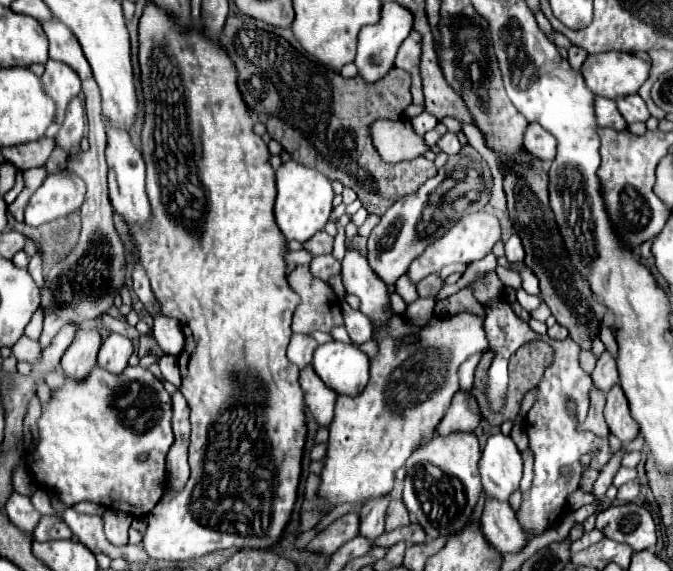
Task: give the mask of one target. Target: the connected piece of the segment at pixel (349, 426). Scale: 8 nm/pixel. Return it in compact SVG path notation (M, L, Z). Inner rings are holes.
M461 312L461 314L451 316L451 318L433 318L433 320L429 322L429 326L419 332L419 338L421 338L419 346L413 346L413 348L409 350L409 346L403 344L399 352L393 352L395 340L397 340L399 336L403 338L405 334L409 334L409 324L407 324L407 322L403 320L403 316L401 316L401 320L397 320L397 324L393 324L393 336L389 336L389 340L385 340L385 342L377 342L377 344L379 344L379 352L377 352L377 356L371 360L369 384L365 386L365 390L363 390L359 396L353 396L353 398L351 398L351 396L339 396L339 398L337 398L337 404L335 404L335 418L333 418L333 422L331 422L331 426L329 426L327 456L325 456L325 460L323 460L325 466L323 466L323 470L321 470L321 484L319 484L319 488L317 488L317 496L319 496L321 502L329 502L329 504L333 504L333 506L337 506L337 504L365 504L365 502L371 500L371 498L389 496L391 490L393 490L393 484L395 484L395 470L403 468L405 462L407 462L407 458L409 458L419 446L423 446L427 440L431 440L431 438L435 436L437 424L441 422L441 418L443 418L443 414L447 412L447 408L449 408L449 404L451 404L455 392L459 390L459 382L457 382L457 368L459 368L459 364L465 362L465 360L467 360L469 356L473 356L473 354L483 354L483 352L489 348L489 340L487 340L487 334L485 334L485 328L483 328L483 320L481 320L479 316L469 316L469 312Z

